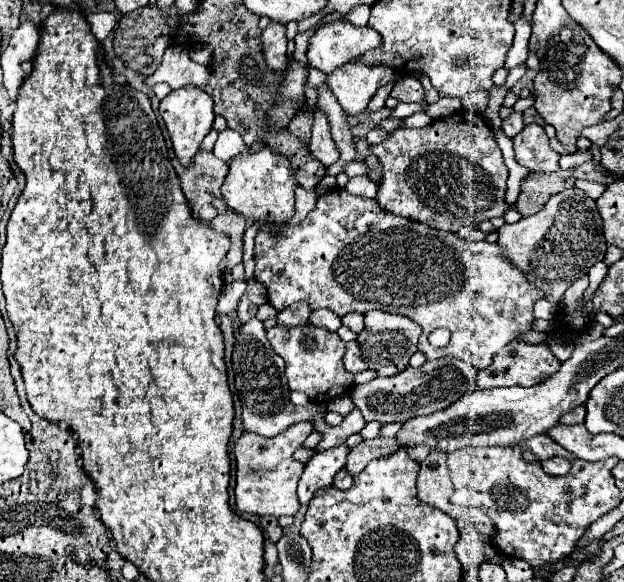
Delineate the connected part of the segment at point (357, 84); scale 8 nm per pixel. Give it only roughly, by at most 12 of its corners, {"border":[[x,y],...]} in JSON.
{"border":[[349,62],[327,76],[347,114],[365,110],[377,88],[397,80],[385,64]]}

